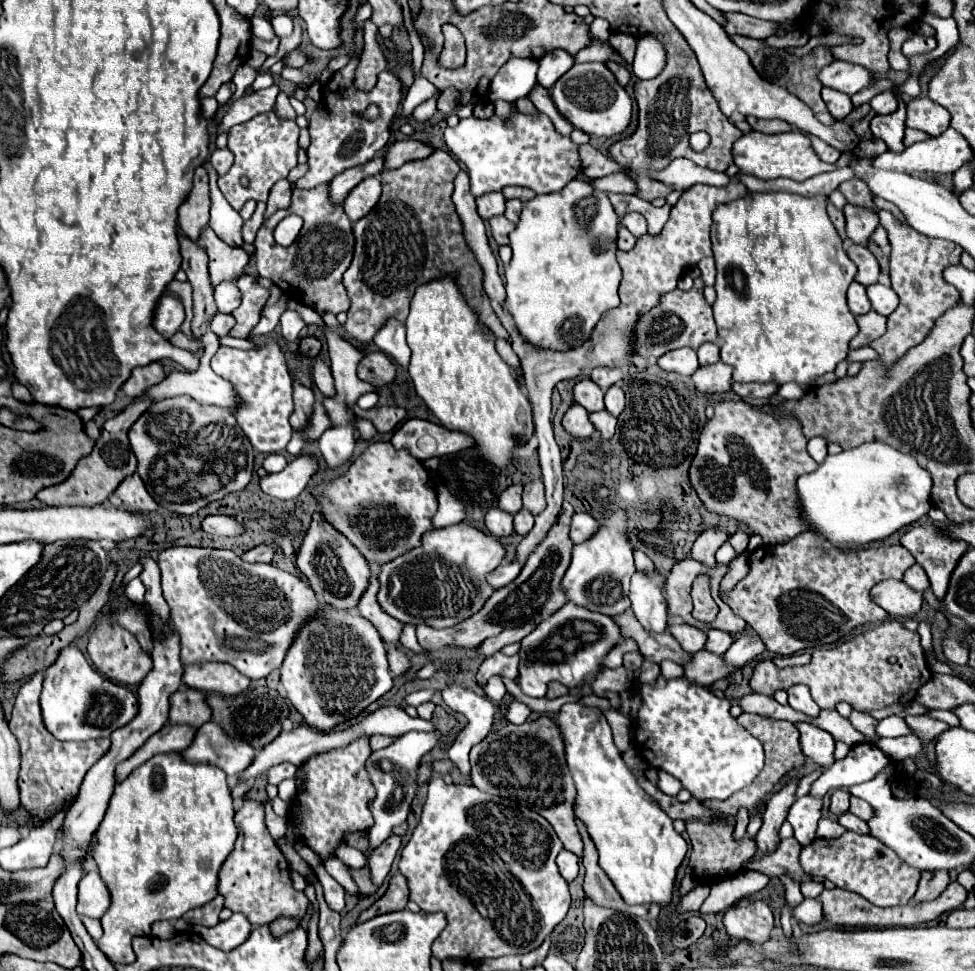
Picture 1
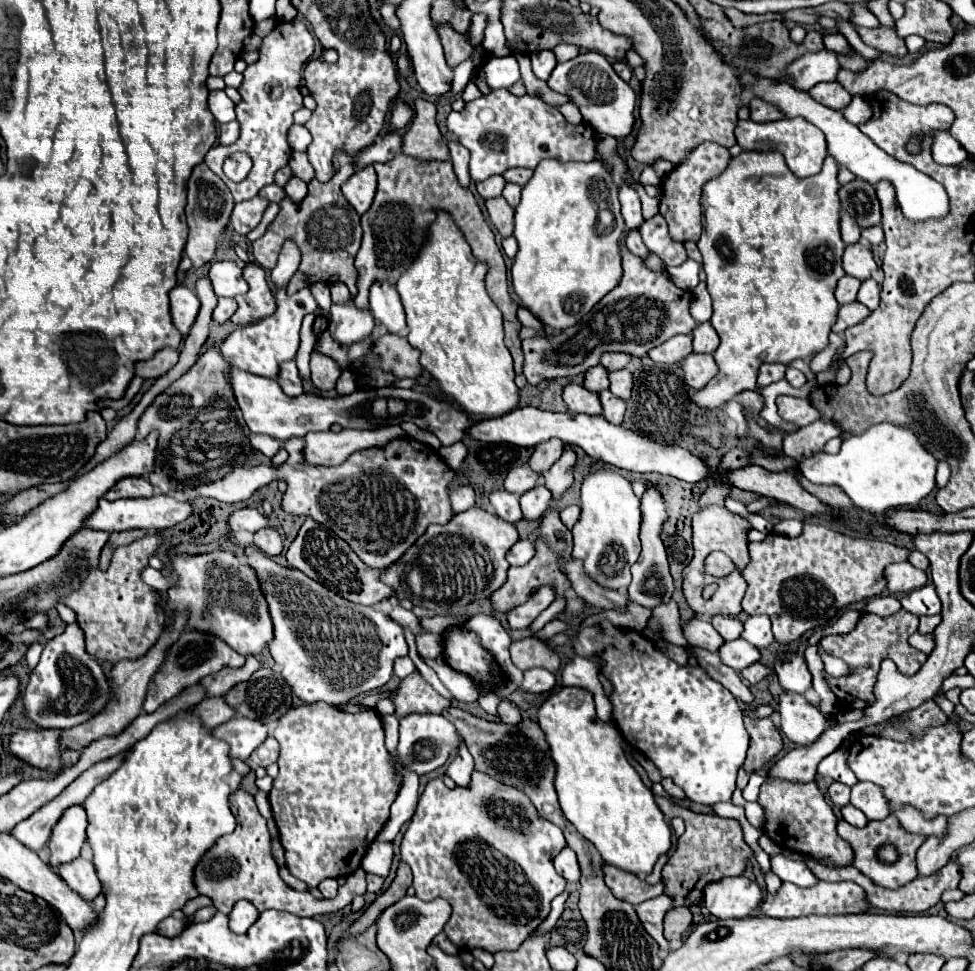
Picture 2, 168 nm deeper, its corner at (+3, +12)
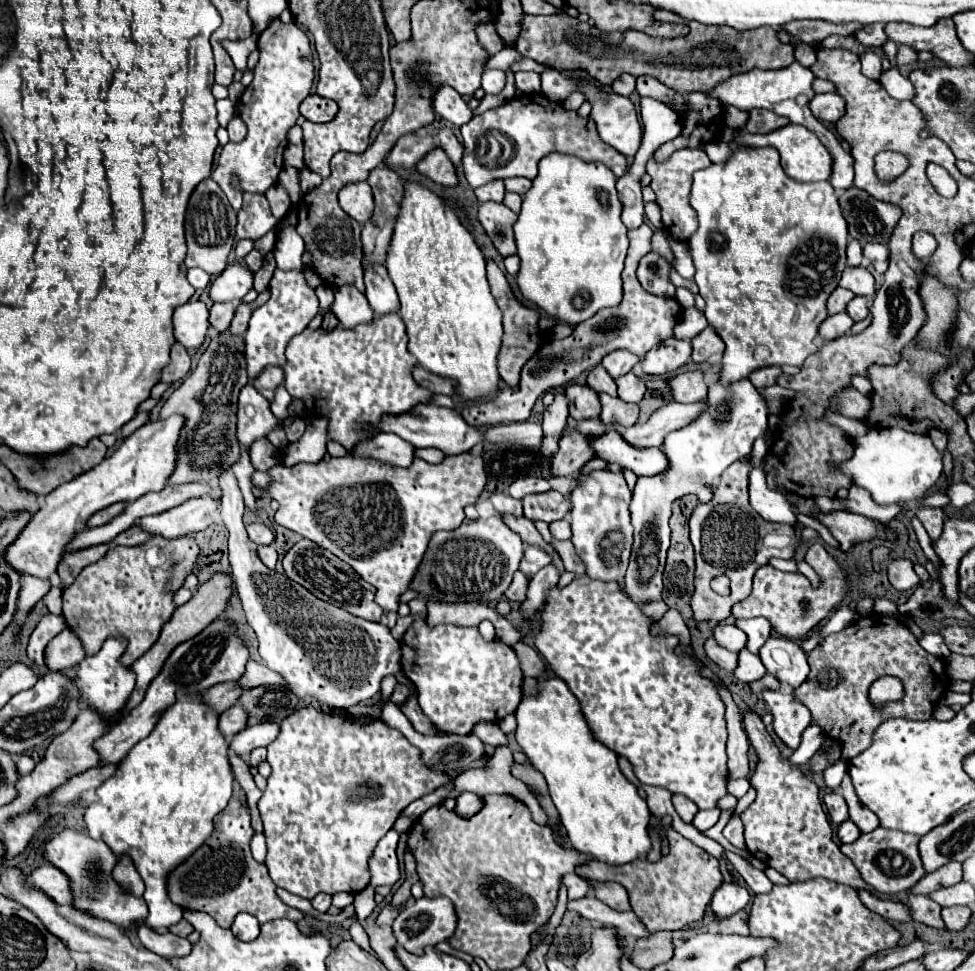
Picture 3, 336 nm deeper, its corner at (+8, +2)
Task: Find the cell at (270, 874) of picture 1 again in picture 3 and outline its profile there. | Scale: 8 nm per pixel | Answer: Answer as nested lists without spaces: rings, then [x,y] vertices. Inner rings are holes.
[[[231,798],[229,804],[227,804],[227,810],[221,810],[219,816],[215,816],[215,824],[217,824],[217,840],[215,840],[215,832],[213,832],[213,836],[195,854],[191,854],[181,866],[177,866],[171,872],[171,876],[169,876],[169,898],[175,904],[179,904],[181,908],[201,910],[201,912],[211,914],[215,918],[215,922],[219,926],[223,926],[223,928],[231,928],[231,922],[233,922],[237,912],[253,914],[259,920],[259,924],[269,922],[269,920],[277,920],[277,918],[287,918],[287,920],[293,920],[293,922],[301,922],[303,920],[303,912],[281,902],[281,898],[275,892],[277,886],[269,878],[267,866],[265,864],[257,864],[253,860],[253,856],[251,856],[249,842],[251,842],[255,832],[253,832],[251,822],[249,822],[247,806],[243,806],[237,798]]]

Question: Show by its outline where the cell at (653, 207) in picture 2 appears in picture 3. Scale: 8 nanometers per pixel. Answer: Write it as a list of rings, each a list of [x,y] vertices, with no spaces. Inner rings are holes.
[[[643,224],[637,230],[629,230],[629,250],[625,258],[625,270],[623,270],[623,300],[617,306],[599,310],[593,318],[585,320],[583,324],[577,324],[571,332],[571,336],[563,340],[549,340],[539,346],[539,350],[525,362],[521,370],[521,384],[517,392],[501,392],[497,398],[487,402],[475,402],[471,406],[465,406],[461,410],[461,416],[467,420],[467,424],[481,428],[489,424],[501,424],[501,422],[521,422],[527,420],[531,414],[531,408],[539,396],[543,396],[551,388],[561,388],[567,382],[573,382],[577,376],[581,376],[585,370],[595,368],[603,356],[611,354],[611,350],[629,350],[631,354],[637,354],[643,358],[653,346],[657,346],[661,340],[667,340],[673,336],[673,328],[681,316],[681,306],[673,298],[661,298],[655,296],[639,284],[635,276],[635,266],[639,260],[651,250],[651,226]]]

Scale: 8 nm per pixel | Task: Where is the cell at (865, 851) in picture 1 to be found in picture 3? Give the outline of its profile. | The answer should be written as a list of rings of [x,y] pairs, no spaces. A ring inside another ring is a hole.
[[[879,826],[869,834],[861,834],[857,842],[841,844],[841,852],[853,860],[861,878],[871,888],[875,888],[881,894],[901,894],[925,876],[917,844],[919,840],[913,834],[903,834],[899,830],[887,830]]]

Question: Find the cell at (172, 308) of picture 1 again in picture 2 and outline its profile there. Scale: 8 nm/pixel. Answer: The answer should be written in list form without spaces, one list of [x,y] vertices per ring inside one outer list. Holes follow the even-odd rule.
[[[176,286],[170,292],[172,322],[184,336],[188,336],[188,328],[192,328],[192,320],[196,320],[198,310],[200,310],[200,300],[186,286]]]

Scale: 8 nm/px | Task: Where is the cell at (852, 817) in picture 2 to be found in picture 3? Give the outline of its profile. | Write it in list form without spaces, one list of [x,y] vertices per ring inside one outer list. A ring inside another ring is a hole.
[[[845,820],[845,822],[839,824],[837,836],[839,836],[841,842],[855,842],[861,836],[861,832],[859,832],[859,828],[851,820]]]

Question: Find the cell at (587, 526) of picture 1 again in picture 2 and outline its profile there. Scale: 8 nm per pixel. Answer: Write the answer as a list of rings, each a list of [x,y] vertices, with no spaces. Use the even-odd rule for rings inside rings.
[[[568,506],[568,508],[564,508],[564,510],[560,512],[560,520],[564,522],[566,528],[572,528],[572,526],[576,524],[578,516],[580,516],[580,508],[578,508],[578,506]]]

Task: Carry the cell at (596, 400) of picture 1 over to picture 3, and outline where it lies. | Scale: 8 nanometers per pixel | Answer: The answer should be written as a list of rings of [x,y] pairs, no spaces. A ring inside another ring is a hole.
[[[595,366],[595,370],[589,372],[589,376],[587,376],[587,386],[589,386],[593,392],[597,392],[597,394],[601,394],[601,392],[605,392],[605,394],[609,394],[609,396],[615,396],[615,394],[617,394],[615,380],[607,374],[607,370],[603,370],[603,366]]]

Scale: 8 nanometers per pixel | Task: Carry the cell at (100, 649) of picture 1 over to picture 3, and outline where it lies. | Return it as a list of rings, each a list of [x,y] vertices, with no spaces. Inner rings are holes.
[[[151,536],[141,546],[115,546],[99,562],[81,570],[75,582],[63,590],[63,618],[83,644],[87,656],[99,652],[107,638],[125,638],[127,650],[121,656],[123,666],[131,666],[143,656],[159,638],[161,626],[171,618],[175,604],[171,594],[183,584],[197,562],[199,546],[189,536],[167,540],[163,536]],[[149,548],[157,548],[163,564],[151,566],[147,560]]]

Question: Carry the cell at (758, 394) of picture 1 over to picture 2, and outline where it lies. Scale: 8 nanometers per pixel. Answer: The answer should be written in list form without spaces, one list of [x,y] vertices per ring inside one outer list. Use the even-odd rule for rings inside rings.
[[[762,364],[760,372],[758,372],[758,386],[764,388],[764,386],[768,386],[772,382],[782,380],[784,372],[786,372],[784,364]]]

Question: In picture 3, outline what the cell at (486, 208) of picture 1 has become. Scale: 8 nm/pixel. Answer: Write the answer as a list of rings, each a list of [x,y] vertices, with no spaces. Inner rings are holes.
[[[493,180],[493,182],[477,188],[477,190],[475,190],[475,196],[477,196],[479,202],[489,202],[489,200],[493,200],[493,202],[503,202],[505,186],[503,186],[501,180]]]

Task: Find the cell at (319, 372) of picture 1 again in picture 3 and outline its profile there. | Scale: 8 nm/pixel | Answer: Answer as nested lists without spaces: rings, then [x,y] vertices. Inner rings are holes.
[[[417,448],[415,449],[415,456],[429,462],[430,464],[441,463],[445,458],[443,452],[436,448]]]

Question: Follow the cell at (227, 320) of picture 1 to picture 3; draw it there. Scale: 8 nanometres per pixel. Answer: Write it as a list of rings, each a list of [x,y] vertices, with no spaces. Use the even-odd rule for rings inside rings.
[[[223,302],[223,304],[213,304],[211,310],[209,310],[209,324],[219,330],[219,332],[225,332],[233,320],[233,314],[235,314],[235,304],[231,302]]]

